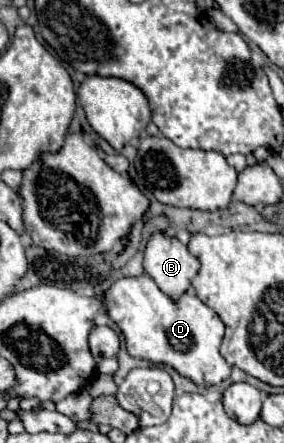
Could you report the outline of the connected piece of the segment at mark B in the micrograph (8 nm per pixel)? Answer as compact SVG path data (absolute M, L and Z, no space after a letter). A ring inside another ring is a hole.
M157 233L149 239L145 249L145 273L159 285L159 289L177 301L189 291L191 281L199 273L199 261L175 237Z

